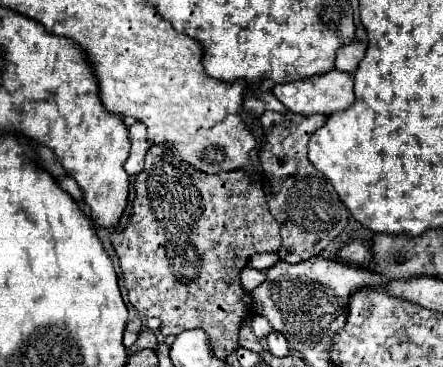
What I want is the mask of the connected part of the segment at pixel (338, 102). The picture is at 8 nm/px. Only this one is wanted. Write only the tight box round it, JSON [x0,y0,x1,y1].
[273,68,355,114]

